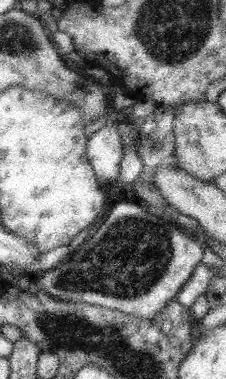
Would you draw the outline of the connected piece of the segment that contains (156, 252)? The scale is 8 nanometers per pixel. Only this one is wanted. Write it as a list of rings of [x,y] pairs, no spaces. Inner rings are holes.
[[[138,200],[120,201],[111,207],[107,218],[95,233],[77,246],[67,260],[66,258],[59,260],[55,267],[44,270],[25,292],[28,295],[45,293],[51,299],[65,303],[101,306],[103,309],[149,321],[155,319],[157,314],[163,311],[163,307],[174,300],[182,286],[191,278],[191,273],[199,264],[203,244],[201,236],[184,231],[175,220],[158,215]]]

